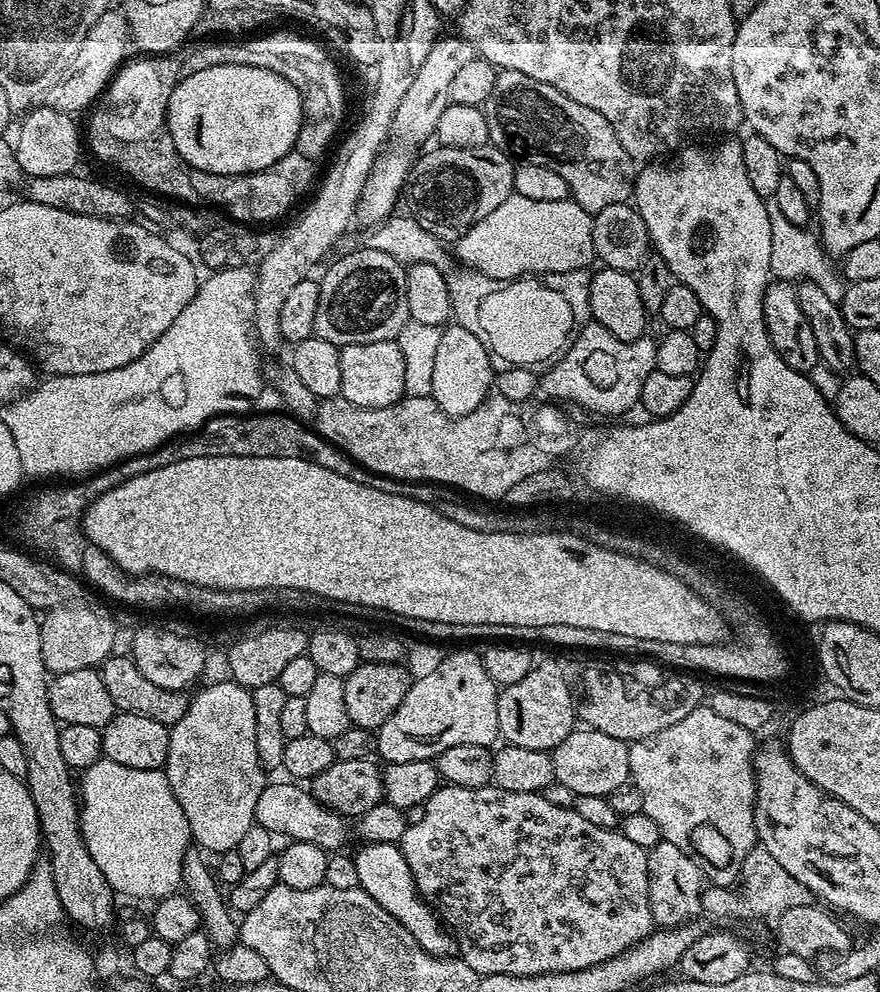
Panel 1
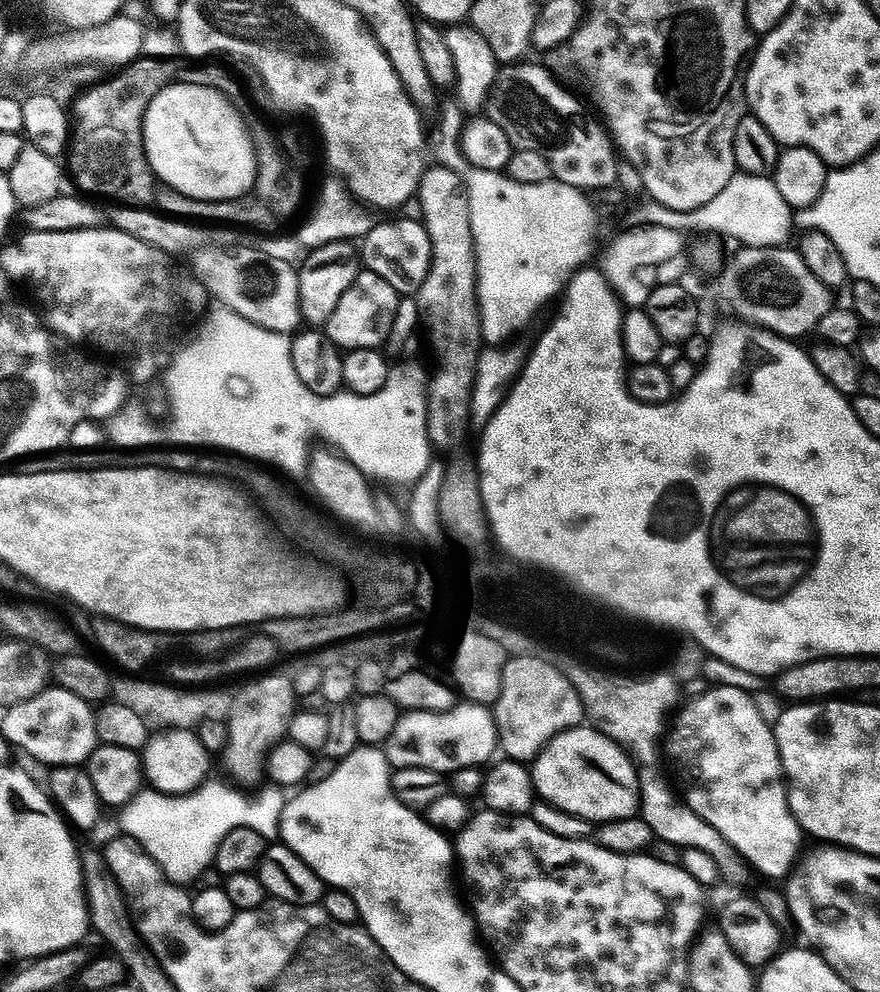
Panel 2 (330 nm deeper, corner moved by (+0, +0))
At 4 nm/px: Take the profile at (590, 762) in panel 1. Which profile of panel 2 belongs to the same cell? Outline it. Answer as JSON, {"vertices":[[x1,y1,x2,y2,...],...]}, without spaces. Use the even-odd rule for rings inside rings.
{"vertices":[[577,726,575,728,567,728,564,732,559,732,549,744,537,754,535,760,531,761,530,771,532,773,532,784,536,788,536,795,541,800,545,800,547,804,558,806,562,810,566,810,570,814,574,814,583,820,592,821,593,825,599,826,608,824,612,820,621,820,622,818,630,818,637,815,640,811,640,794,639,794,639,780,636,777,636,765,633,763,632,757,623,748,611,740,606,734,600,732,599,728,595,726]]}

